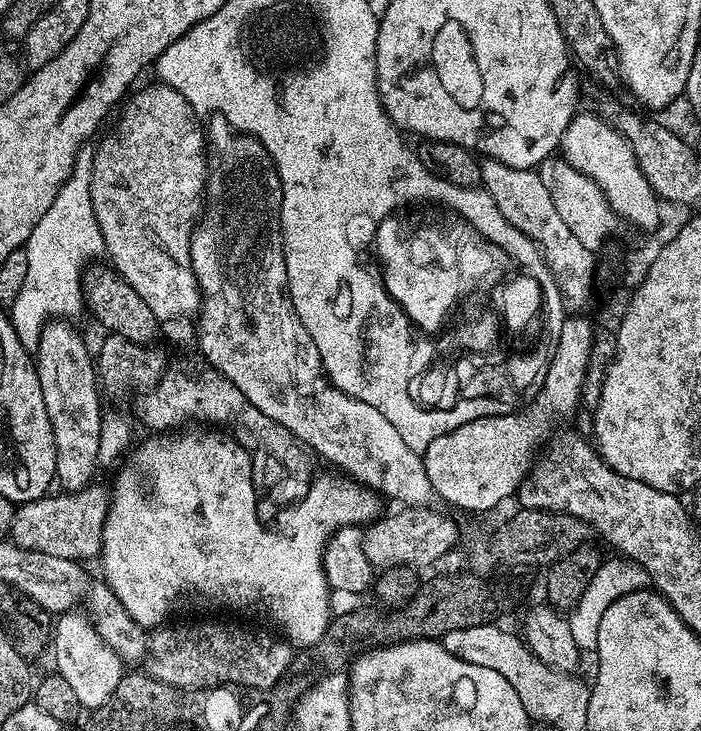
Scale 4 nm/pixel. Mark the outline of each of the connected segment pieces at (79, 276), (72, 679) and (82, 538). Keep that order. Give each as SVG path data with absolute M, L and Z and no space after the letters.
M81 151L72 168L70 178L58 190L58 198L50 202L50 210L42 214L38 226L24 245L26 254L26 282L18 290L18 298L10 305L10 319L14 330L20 333L22 346L35 349L40 341L40 330L50 318L76 318L85 311L83 278L86 265L95 256L103 257L104 239L96 221L94 206L90 198L93 153Z
M79 611L63 613L54 624L54 652L56 648L55 671L66 678L74 695L78 698L81 709L99 710L107 702L110 694L118 690L118 682L126 674L126 665L119 654L113 650L98 634L95 624L87 615Z
M93 482L77 492L49 494L34 502L19 505L9 521L11 541L24 549L55 555L77 562L97 559L101 550L102 530L110 503L109 489Z

